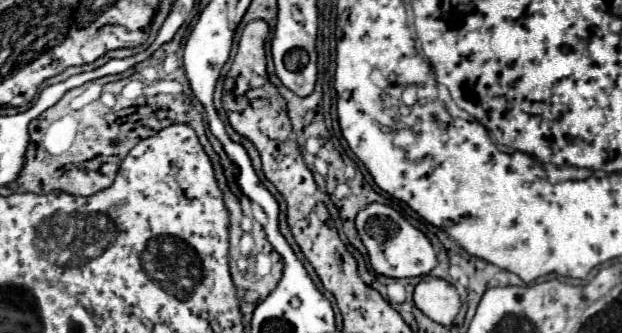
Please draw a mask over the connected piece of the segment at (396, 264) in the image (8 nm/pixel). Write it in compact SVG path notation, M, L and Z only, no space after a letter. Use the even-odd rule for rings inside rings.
M368 204L364 210L360 210L356 216L356 230L368 250L370 264L376 274L388 278L426 276L436 266L436 252L430 240L386 204Z

